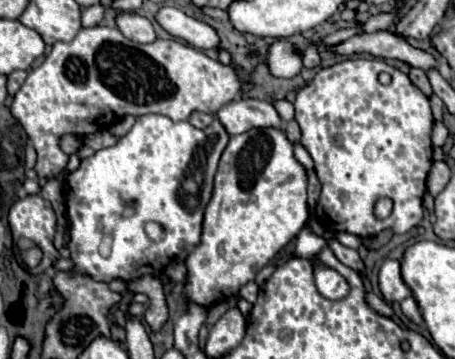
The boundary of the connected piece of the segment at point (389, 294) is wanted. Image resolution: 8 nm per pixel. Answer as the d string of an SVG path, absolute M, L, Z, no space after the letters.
M386 260L380 268L378 282L380 282L380 290L382 290L386 302L400 302L400 300L412 296L410 288L406 288L406 282L402 280L400 260Z

